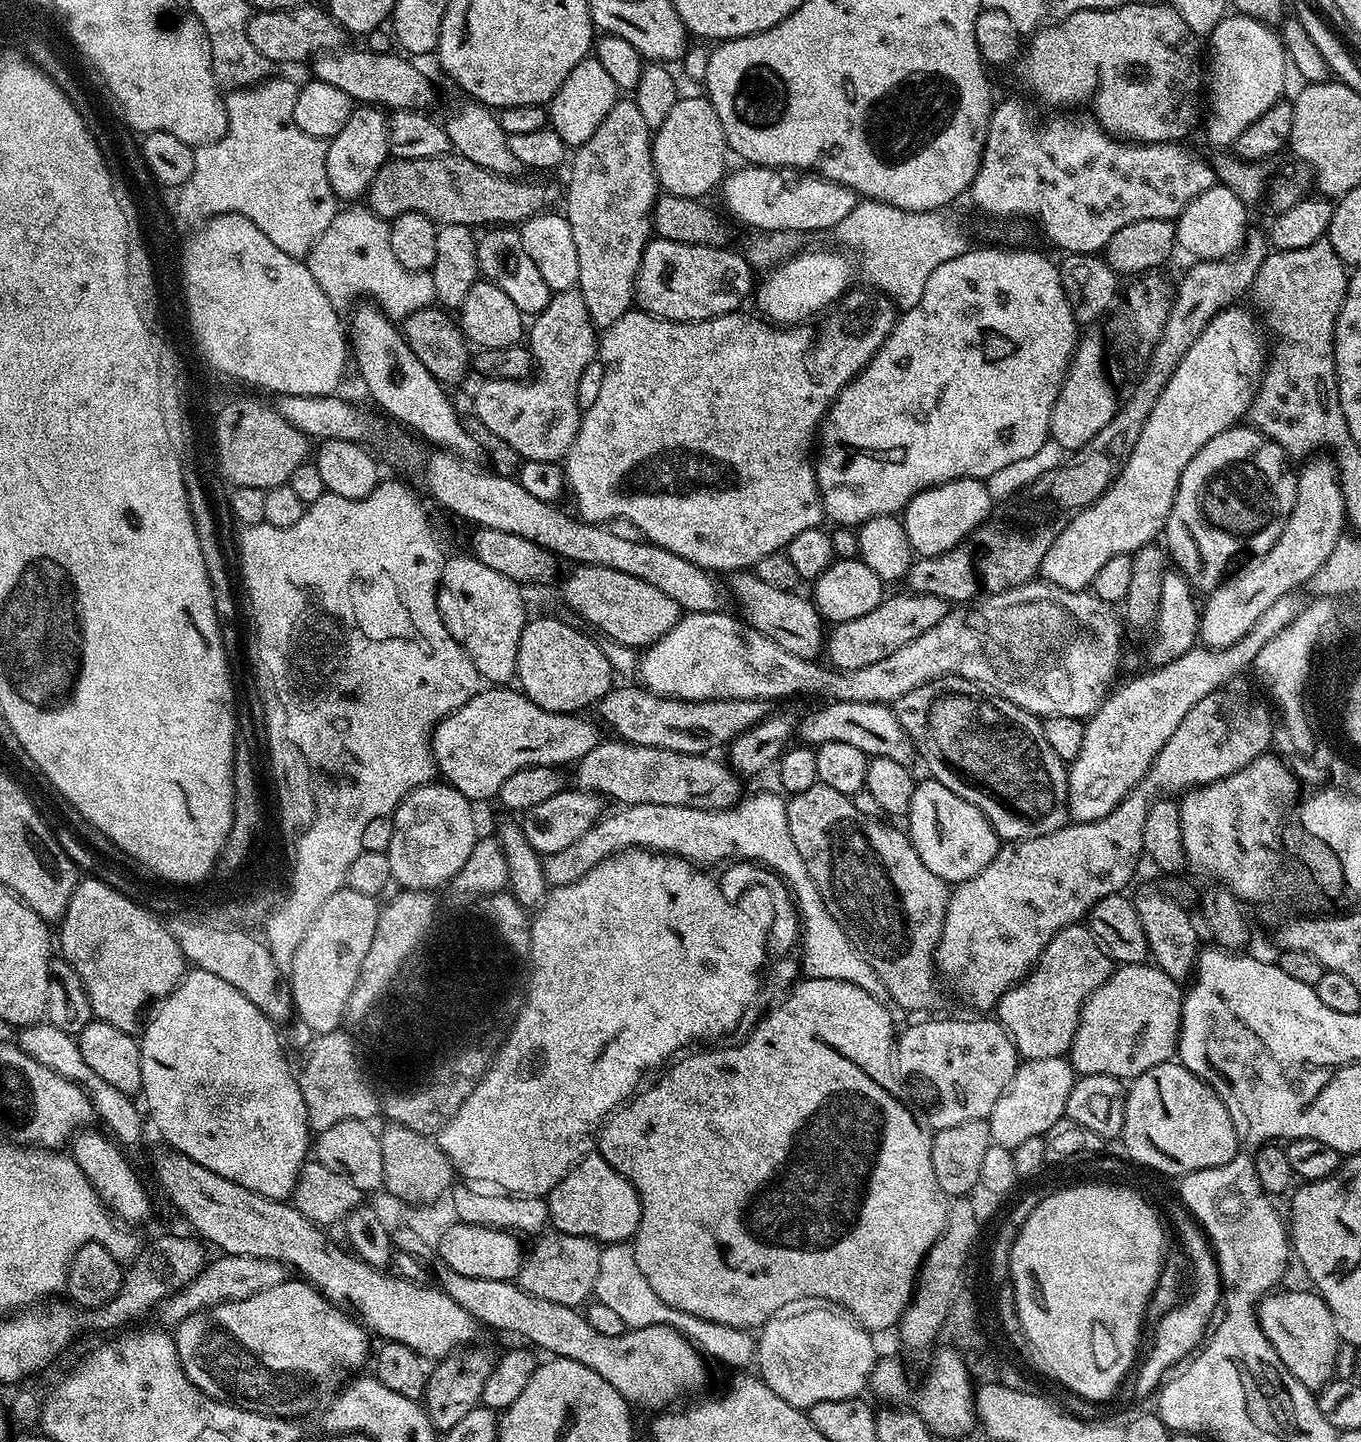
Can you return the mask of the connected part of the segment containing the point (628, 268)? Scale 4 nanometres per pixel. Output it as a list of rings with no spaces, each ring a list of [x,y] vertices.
[[[620,98],[610,114],[602,118],[602,126],[598,126],[598,130],[594,130],[584,145],[570,156],[572,169],[568,172],[568,192],[566,188],[562,196],[562,212],[570,226],[570,234],[574,234],[574,246],[578,250],[578,291],[597,330],[614,326],[614,322],[633,307],[638,266],[649,240],[654,236],[652,207],[662,189],[654,170],[652,138],[653,133],[642,119],[635,99]]]

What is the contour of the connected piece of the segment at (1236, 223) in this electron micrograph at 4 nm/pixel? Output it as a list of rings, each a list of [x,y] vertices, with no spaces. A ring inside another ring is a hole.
[[[1217,182],[1206,194],[1198,194],[1190,206],[1180,211],[1174,223],[1179,251],[1189,252],[1196,260],[1227,260],[1235,257],[1244,244],[1244,235],[1250,231],[1249,209],[1225,184]]]

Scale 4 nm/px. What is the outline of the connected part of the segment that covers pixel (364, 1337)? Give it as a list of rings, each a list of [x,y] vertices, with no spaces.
[[[289,1278],[284,1280],[278,1286],[270,1286],[270,1290],[262,1290],[258,1294],[254,1294],[250,1298],[246,1298],[245,1300],[230,1300],[226,1304],[220,1304],[217,1308],[209,1308],[206,1312],[199,1312],[198,1314],[194,1314],[190,1318],[186,1318],[181,1324],[175,1325],[174,1328],[174,1339],[176,1342],[176,1349],[178,1350],[178,1358],[180,1359],[180,1366],[184,1369],[184,1374],[187,1376],[190,1382],[194,1382],[194,1386],[198,1386],[201,1390],[207,1394],[207,1396],[212,1396],[215,1400],[223,1400],[225,1404],[233,1404],[236,1408],[245,1408],[246,1410],[250,1410],[251,1412],[257,1412],[258,1414],[262,1414],[263,1416],[282,1416],[285,1418],[301,1418],[300,1416],[304,1416],[307,1412],[312,1412],[315,1410],[319,1404],[327,1405],[329,1401],[333,1399],[339,1393],[342,1387],[342,1380],[339,1380],[339,1376],[343,1374],[343,1372],[352,1372],[355,1373],[357,1370],[355,1368],[360,1368],[364,1363],[369,1363],[370,1360],[370,1348],[368,1352],[368,1339],[370,1339],[370,1333],[367,1328],[364,1327],[363,1324],[360,1323],[359,1319],[355,1315],[349,1314],[345,1309],[332,1304],[325,1298],[322,1293],[319,1292],[317,1288],[312,1287],[311,1284],[308,1283],[307,1280],[303,1278]]]

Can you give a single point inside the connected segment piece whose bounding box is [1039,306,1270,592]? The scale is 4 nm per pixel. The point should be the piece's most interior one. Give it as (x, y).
(1214, 385)

